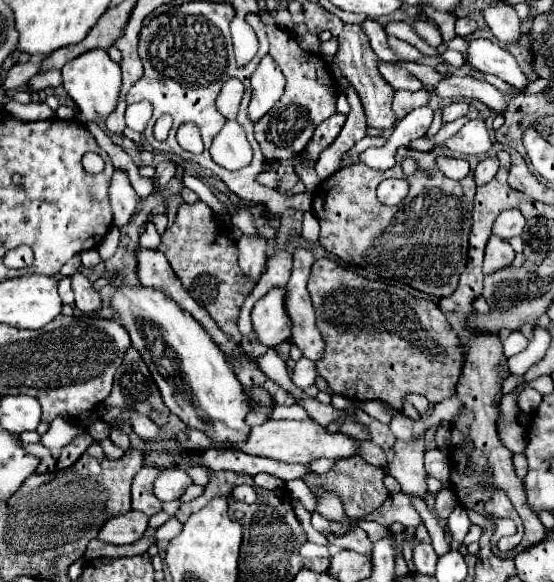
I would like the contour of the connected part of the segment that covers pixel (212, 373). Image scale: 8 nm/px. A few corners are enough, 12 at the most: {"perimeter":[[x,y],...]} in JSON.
{"perimeter":[[125,283],[111,307],[173,415],[247,439],[249,397],[199,321]]}

